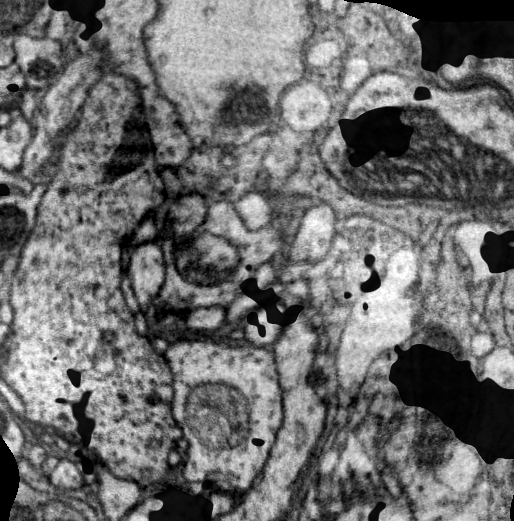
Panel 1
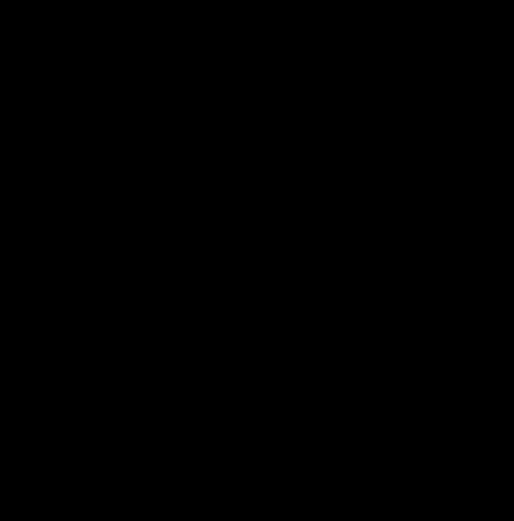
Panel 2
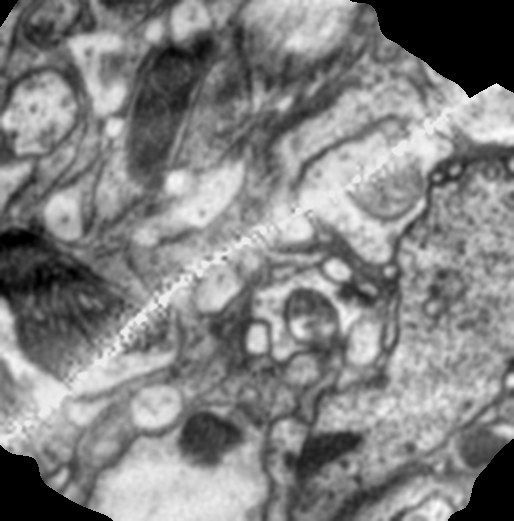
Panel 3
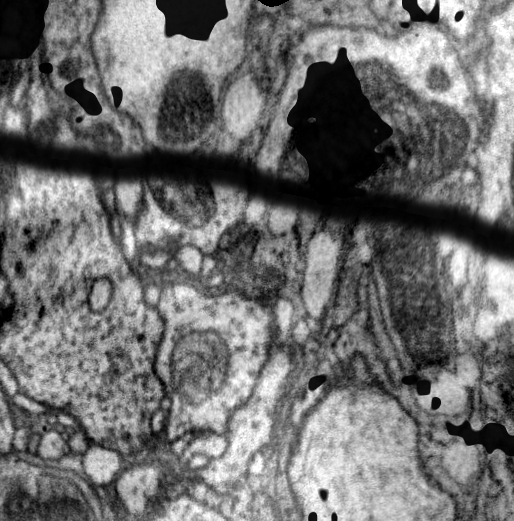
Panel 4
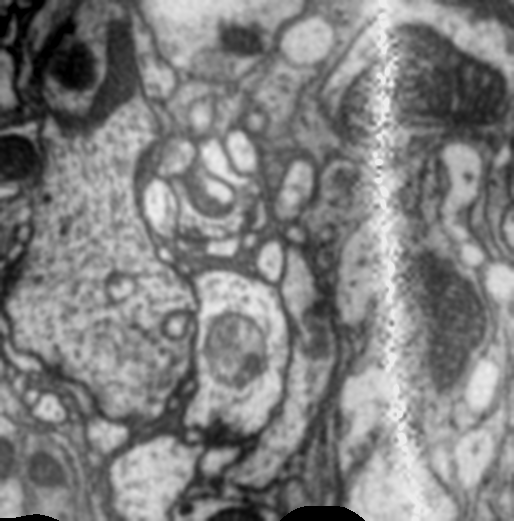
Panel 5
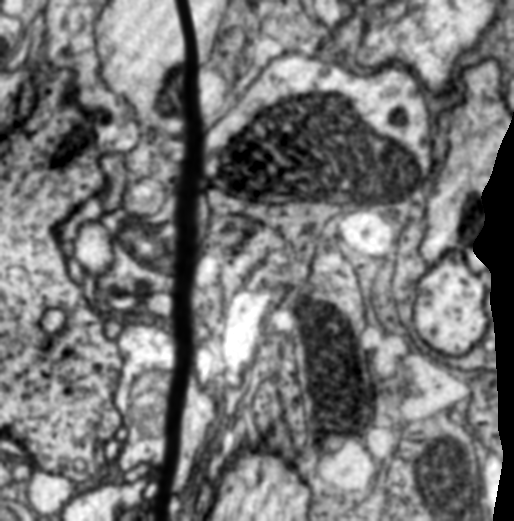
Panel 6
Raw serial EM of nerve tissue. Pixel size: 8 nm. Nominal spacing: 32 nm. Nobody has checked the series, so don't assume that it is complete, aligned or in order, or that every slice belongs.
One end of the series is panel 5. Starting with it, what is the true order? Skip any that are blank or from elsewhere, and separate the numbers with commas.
5, 1, 3, 6, 4

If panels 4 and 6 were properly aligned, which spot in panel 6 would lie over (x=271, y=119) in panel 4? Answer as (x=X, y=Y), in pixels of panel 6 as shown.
(x=223, y=115)

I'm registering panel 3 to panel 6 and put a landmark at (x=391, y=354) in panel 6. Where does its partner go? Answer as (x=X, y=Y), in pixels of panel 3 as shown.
(x=106, y=103)

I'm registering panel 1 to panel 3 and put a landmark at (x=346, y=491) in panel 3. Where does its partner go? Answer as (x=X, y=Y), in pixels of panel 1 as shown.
(x=91, y=127)

